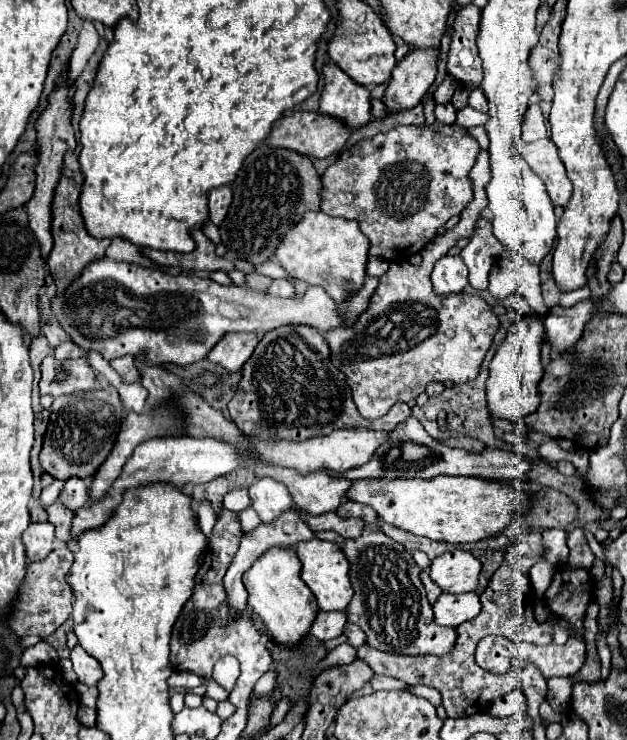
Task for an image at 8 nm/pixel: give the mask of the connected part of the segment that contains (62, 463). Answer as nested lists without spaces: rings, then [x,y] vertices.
[[[108,386],[106,390],[78,392],[72,396],[56,398],[52,404],[52,416],[40,452],[42,468],[56,480],[68,480],[72,476],[92,478],[102,462],[114,448],[120,424],[126,418],[118,390]]]

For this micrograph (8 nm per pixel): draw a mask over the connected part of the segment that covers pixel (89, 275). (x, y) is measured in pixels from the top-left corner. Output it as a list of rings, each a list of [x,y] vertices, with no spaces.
[[[106,256],[90,262],[70,284],[70,290],[72,292],[64,290],[62,294],[56,294],[50,300],[50,310],[54,320],[64,328],[64,332],[76,346],[86,352],[96,350],[104,360],[114,360],[126,354],[138,358],[142,354],[150,366],[164,366],[170,362],[176,366],[186,366],[198,362],[216,346],[222,336],[230,332],[250,332],[262,336],[290,324],[312,326],[318,332],[328,332],[330,328],[336,328],[344,322],[338,312],[338,302],[330,300],[330,296],[320,286],[308,286],[302,296],[294,294],[290,298],[280,298],[262,290],[252,290],[250,286],[220,286],[218,282],[208,278],[186,274],[172,276],[170,272],[164,272],[160,268],[142,268],[140,264],[116,262]]]

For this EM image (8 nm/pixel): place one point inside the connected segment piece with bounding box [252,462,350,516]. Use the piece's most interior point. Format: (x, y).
(317, 494)

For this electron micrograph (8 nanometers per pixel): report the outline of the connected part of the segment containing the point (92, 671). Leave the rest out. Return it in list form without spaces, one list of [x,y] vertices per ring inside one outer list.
[[[76,644],[70,650],[70,660],[72,660],[78,680],[86,686],[96,686],[98,678],[102,678],[102,668],[98,666],[98,660],[94,660],[90,654],[86,654],[86,650],[80,644]]]

